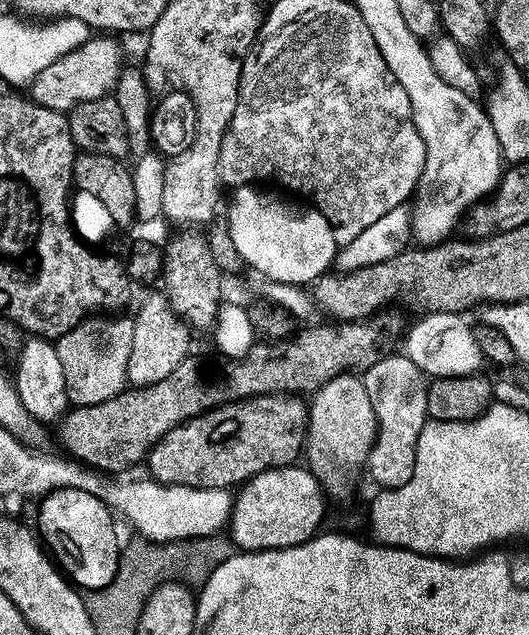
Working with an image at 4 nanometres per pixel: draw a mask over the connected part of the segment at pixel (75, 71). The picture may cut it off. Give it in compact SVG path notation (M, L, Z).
M95 35L75 50L69 51L29 82L29 96L41 107L70 111L83 101L106 97L112 92L125 68L123 49L111 35Z

